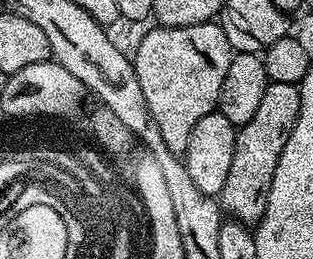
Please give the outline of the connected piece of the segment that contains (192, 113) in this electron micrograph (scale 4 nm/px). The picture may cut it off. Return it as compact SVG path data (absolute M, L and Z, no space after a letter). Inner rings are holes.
M216 20L195 23L187 27L152 28L142 35L137 50L131 53L133 70L139 79L139 87L143 87L147 111L151 111L151 119L155 119L168 150L184 155L187 143L191 143L191 131L195 131L199 119L217 109L219 91L223 91L223 78L227 75L227 67L231 67L235 51Z

